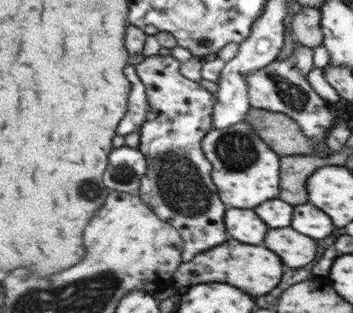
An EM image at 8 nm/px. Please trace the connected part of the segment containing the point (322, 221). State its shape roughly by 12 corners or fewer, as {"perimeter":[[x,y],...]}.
{"perimeter":[[312,204],[294,206],[290,226],[316,240],[330,236],[330,216]]}

